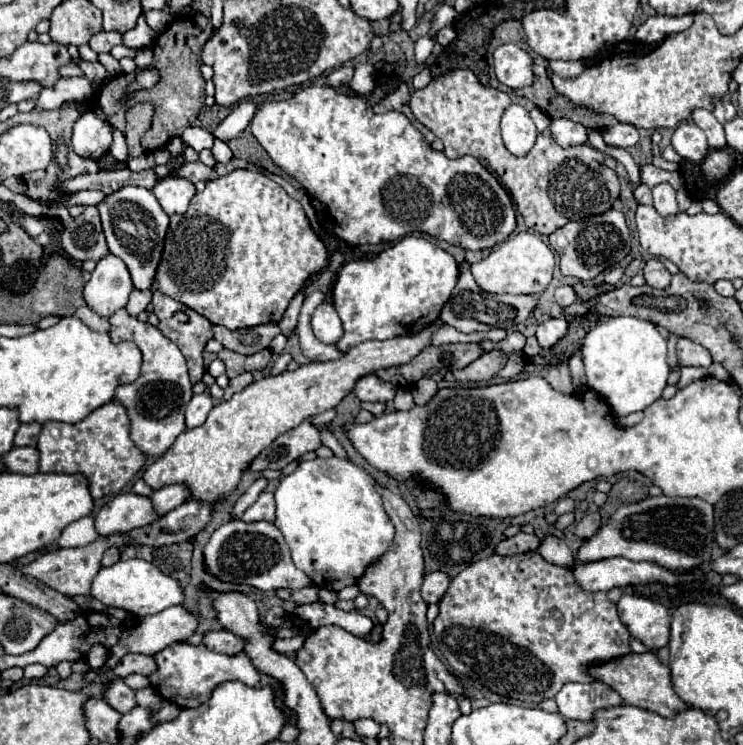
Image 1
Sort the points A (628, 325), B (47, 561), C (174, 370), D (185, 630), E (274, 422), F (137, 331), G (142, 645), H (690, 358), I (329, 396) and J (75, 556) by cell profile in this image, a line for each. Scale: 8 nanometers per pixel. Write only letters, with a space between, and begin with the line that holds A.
A
B J
C F
D G
E I
H

